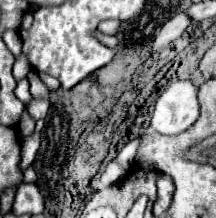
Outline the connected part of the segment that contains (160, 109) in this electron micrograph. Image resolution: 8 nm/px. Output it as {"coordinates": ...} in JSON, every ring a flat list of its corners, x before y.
{"coordinates":[[190,79,176,81,158,97,150,127,162,135,178,135,190,129,200,115,198,85]]}

